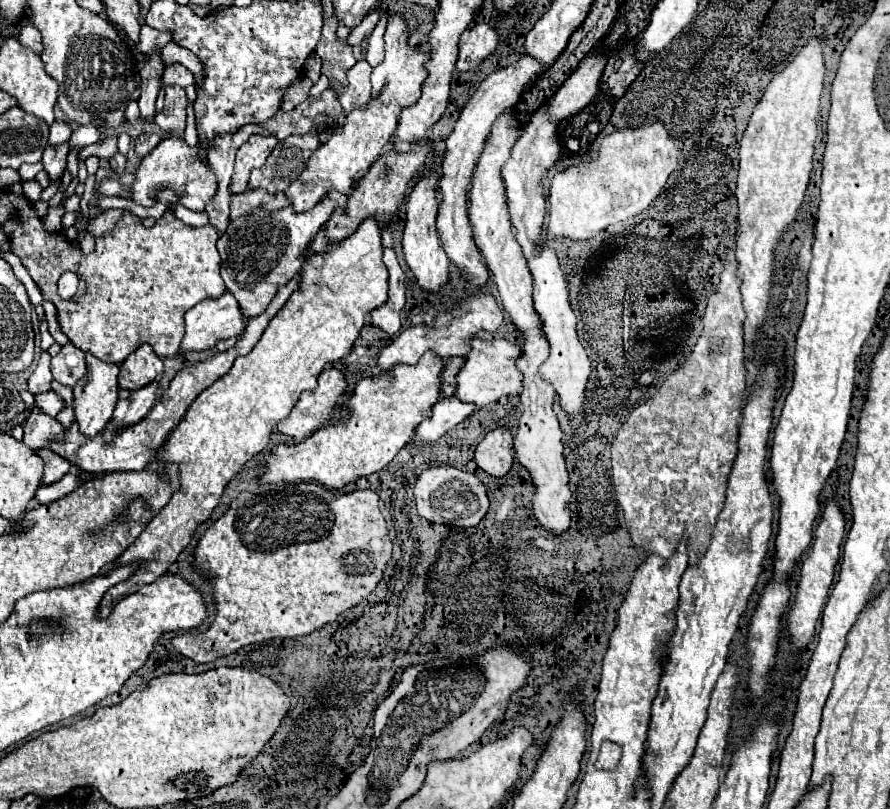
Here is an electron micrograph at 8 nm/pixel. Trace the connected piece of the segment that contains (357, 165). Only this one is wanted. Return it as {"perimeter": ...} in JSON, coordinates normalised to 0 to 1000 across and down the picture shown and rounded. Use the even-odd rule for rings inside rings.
{"perimeter":[[[446,19],[439,21],[430,46],[433,52],[430,78],[419,83],[419,90],[417,90],[417,105],[419,105],[417,120],[424,120],[426,115],[428,117],[424,122],[417,122],[410,135],[394,137],[390,142],[388,155],[383,157],[383,162],[376,164],[367,177],[363,177],[349,192],[345,209],[320,236],[320,244],[327,248],[327,256],[331,263],[340,263],[343,258],[352,258],[372,234],[379,234],[383,239],[392,239],[399,231],[399,221],[415,211],[415,206],[430,189],[430,182],[439,174],[439,167],[444,164],[446,152],[448,152],[448,140],[455,132],[462,132],[469,127],[471,115],[473,115],[473,105],[480,95],[480,88],[475,85],[480,66],[471,63],[471,58],[460,58],[457,46],[460,46],[457,28]],[[437,90],[444,90],[444,95],[439,95],[435,103]]]}

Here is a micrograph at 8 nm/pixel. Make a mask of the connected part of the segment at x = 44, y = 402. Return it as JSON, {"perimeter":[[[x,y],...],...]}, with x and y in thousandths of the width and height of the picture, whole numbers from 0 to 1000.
{"perimeter":[[[62,483],[39,488],[39,503],[46,503],[53,513],[64,513],[71,506],[71,493]]]}

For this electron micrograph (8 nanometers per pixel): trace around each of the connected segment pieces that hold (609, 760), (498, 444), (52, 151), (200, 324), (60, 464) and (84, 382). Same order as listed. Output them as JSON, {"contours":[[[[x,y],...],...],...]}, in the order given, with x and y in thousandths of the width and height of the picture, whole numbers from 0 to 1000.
{"contours":[[[[679,916],[669,947],[672,951],[689,952],[698,937],[699,926],[693,920]]],[[[558,528],[556,533],[547,535],[543,545],[534,555],[536,575],[554,587],[567,590],[576,575],[576,538],[567,528]]],[[[71,177],[66,182],[53,182],[48,187],[46,201],[48,201],[51,214],[55,216],[57,229],[62,229],[69,221],[71,211],[73,211],[73,206],[75,206],[75,189],[78,189],[78,177]]],[[[253,360],[248,367],[235,367],[208,387],[208,417],[203,436],[217,431],[237,431],[246,419],[269,414],[278,397],[266,370]]],[[[48,553],[48,555],[44,555],[42,557],[42,562],[51,570],[51,580],[48,580],[48,597],[51,600],[55,600],[55,597],[62,597],[64,592],[69,592],[75,582],[78,582],[78,577],[80,577],[80,572],[75,570],[75,567],[71,567],[69,562],[64,562],[64,560],[60,560],[57,555],[53,555],[53,553]]],[[[96,436],[96,441],[98,441],[98,461],[87,473],[87,478],[82,478],[82,486],[84,486],[82,503],[84,503],[84,520],[89,523],[91,535],[98,540],[104,540],[107,535],[116,533],[118,523],[127,515],[127,508],[131,501],[131,483],[134,483],[134,476],[131,476],[134,451],[113,446],[102,436]]]]}

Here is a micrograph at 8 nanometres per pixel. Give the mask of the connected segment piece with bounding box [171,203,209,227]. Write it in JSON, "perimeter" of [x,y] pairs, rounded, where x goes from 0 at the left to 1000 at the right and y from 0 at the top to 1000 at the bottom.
{"perimeter":[[[194,251],[192,256],[194,256],[194,263],[197,263],[206,276],[210,276],[212,281],[226,281],[226,278],[233,278],[233,273],[235,273],[233,266],[230,266],[230,261],[226,261],[226,263],[215,261],[215,258],[206,256],[203,251]]]}

